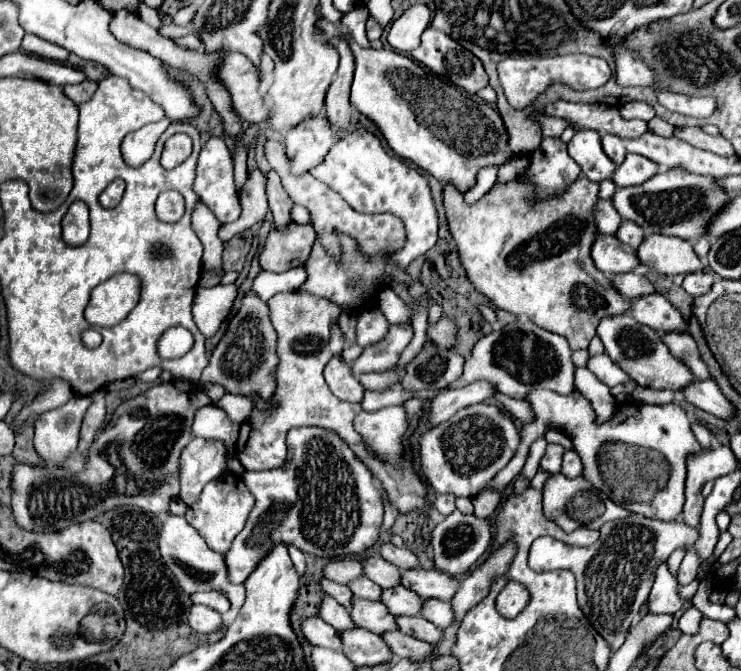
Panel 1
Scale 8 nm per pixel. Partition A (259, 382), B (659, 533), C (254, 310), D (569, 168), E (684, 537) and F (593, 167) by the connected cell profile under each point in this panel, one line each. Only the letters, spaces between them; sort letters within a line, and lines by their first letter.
A C
B E
D
F

